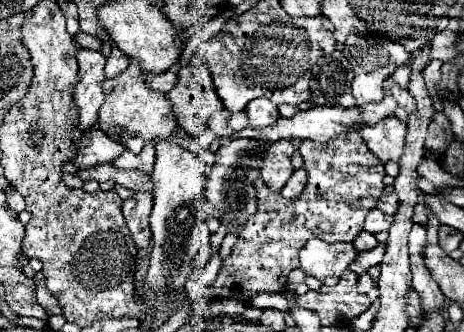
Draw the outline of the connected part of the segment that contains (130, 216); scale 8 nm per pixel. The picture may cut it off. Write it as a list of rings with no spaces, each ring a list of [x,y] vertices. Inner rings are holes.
[[[141,191],[135,193],[133,199],[127,199],[123,203],[123,215],[125,215],[127,227],[139,249],[151,245],[151,229],[149,229],[151,207],[153,207],[153,195],[141,193]]]

